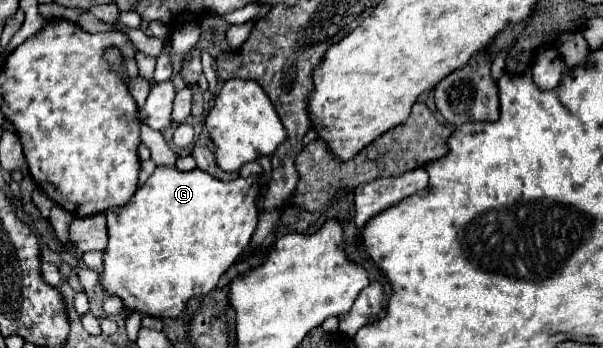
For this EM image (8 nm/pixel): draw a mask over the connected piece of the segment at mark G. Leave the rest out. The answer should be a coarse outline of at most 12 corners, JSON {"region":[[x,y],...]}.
{"region":[[159,165],[105,211],[103,291],[179,317],[257,227],[257,175]]}

